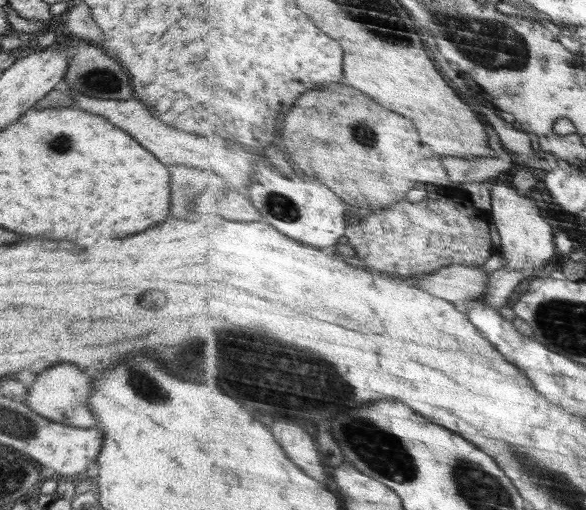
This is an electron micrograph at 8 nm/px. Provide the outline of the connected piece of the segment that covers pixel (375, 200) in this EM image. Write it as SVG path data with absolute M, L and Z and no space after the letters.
M323 86L303 95L294 107L284 119L283 145L304 173L326 183L351 205L389 208L419 183L451 184L443 156L419 135L414 119L393 113L353 86Z

